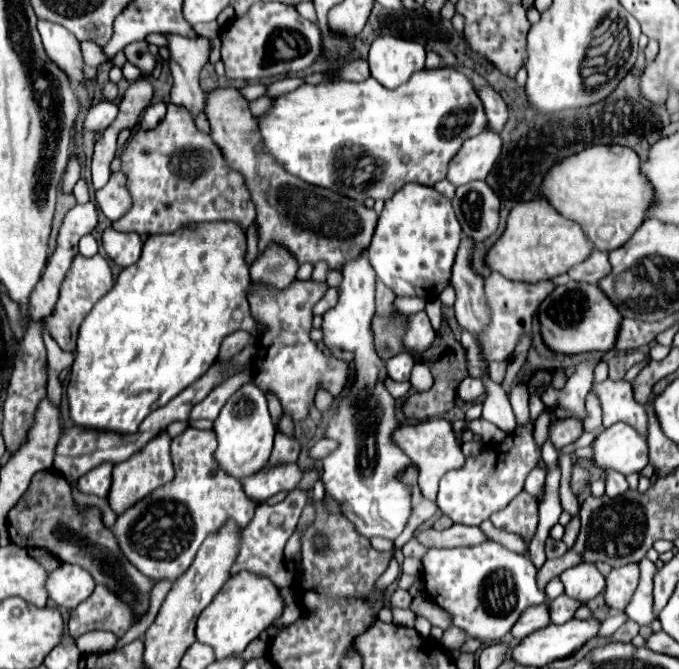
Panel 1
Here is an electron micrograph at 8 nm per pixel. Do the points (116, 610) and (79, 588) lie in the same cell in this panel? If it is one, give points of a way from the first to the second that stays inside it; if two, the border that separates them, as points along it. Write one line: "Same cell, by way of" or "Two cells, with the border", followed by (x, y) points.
Two cells, with the border (67, 612), (75, 609), (82, 601), (88, 599), (94, 592), (97, 584)

